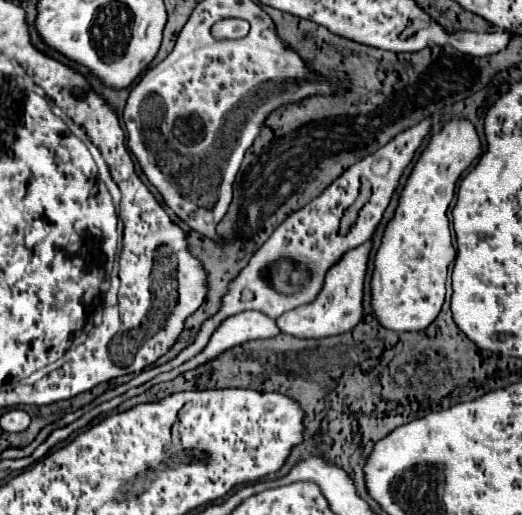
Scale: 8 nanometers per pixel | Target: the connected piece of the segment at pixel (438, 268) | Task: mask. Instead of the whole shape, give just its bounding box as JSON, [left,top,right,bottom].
[371,117,481,331]

